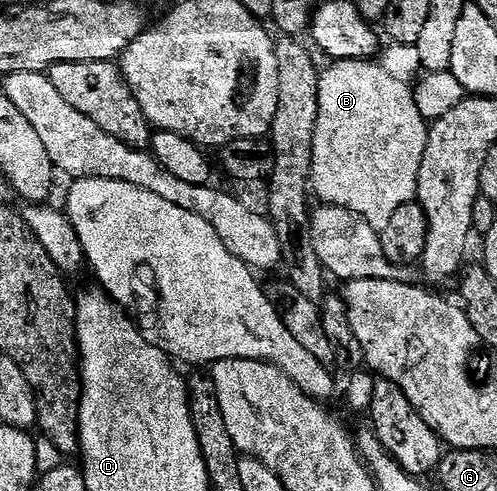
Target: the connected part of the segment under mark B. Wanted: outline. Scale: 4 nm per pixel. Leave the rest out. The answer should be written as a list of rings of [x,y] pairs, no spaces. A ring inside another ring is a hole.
[[[341,60],[327,65],[328,69],[320,72],[320,85],[318,86],[318,122],[314,130],[314,150],[312,151],[312,179],[311,191],[320,199],[319,203],[333,208],[345,208],[353,212],[355,216],[377,230],[384,228],[386,222],[394,215],[398,206],[410,204],[416,200],[416,187],[418,186],[418,166],[422,166],[422,154],[426,154],[426,138],[430,127],[429,121],[418,110],[413,89],[405,81],[398,78],[390,78],[386,70],[379,63],[367,60]]]

